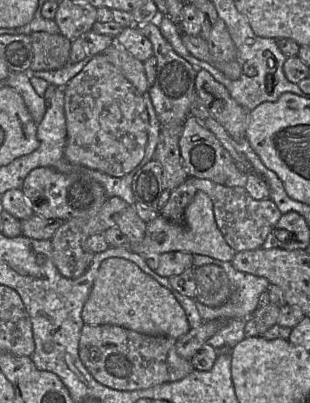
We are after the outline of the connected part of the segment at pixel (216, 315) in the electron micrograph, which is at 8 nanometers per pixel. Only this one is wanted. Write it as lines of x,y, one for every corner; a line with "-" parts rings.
193,255
193,266
215,264
223,268
231,282
231,296
222,306
210,307
195,302
199,315
204,321
211,320
247,320
252,318
258,307
258,298
267,291
270,282
250,273
236,270
231,262
221,261
206,255

